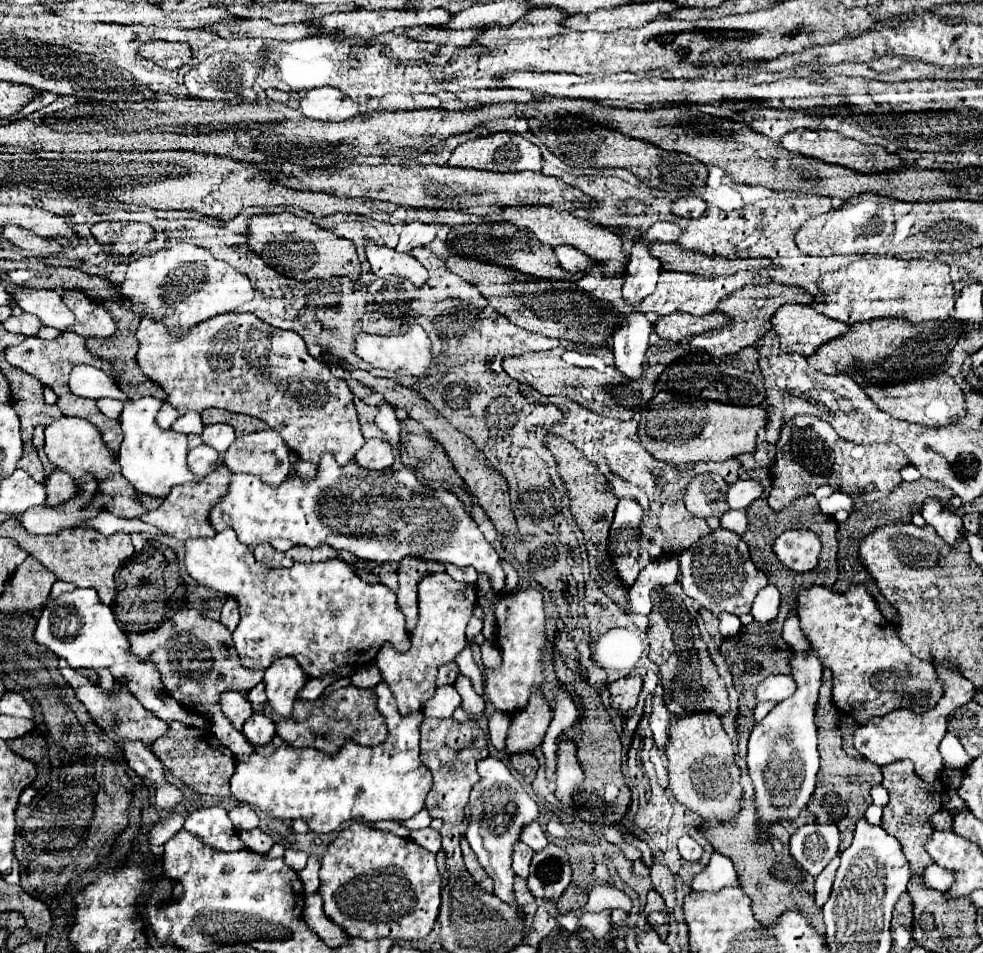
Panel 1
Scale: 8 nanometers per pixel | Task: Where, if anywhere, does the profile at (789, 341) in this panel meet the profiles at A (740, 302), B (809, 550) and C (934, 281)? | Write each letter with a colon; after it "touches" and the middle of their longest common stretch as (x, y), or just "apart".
A: touches (783, 305)
B: apart
C: touches (835, 319)

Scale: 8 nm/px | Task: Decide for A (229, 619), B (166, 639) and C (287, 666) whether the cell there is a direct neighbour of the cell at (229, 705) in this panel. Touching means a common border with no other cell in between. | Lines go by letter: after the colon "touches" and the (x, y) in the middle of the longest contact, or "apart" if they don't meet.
A: apart
B: touches (222, 712)
C: apart

